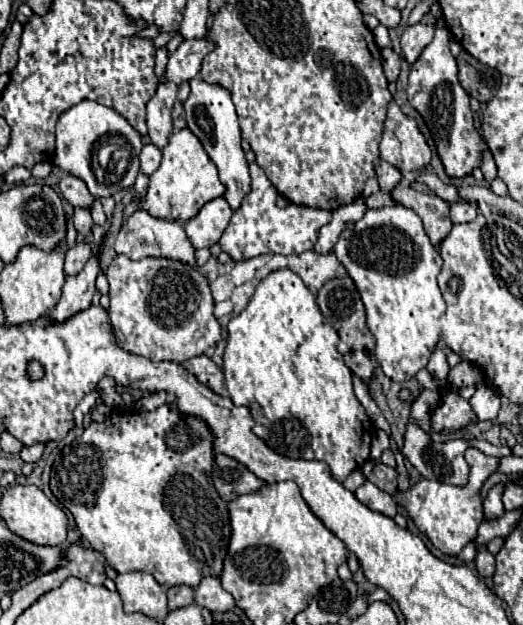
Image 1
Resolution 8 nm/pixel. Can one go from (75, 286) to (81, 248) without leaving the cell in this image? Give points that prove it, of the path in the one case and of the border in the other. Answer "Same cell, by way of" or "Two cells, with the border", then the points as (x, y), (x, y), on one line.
Two cells, with the border (67, 278), (73, 277), (74, 275), (80, 273), (80, 271), (84, 268), (84, 265), (86, 265), (86, 263), (90, 260), (90, 257), (94, 254)

